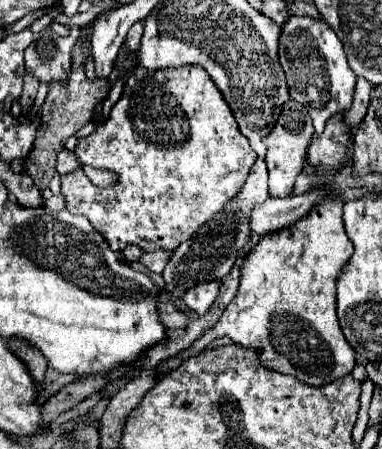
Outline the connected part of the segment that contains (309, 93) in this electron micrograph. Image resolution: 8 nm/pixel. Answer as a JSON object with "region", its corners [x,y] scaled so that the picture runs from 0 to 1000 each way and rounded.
{"region":[[[762,36],[736,71],[730,134],[751,169],[762,218],[804,241],[809,258],[819,263],[825,298],[846,298],[851,272],[866,258],[908,249],[919,241],[935,169],[908,147],[898,98],[882,89],[877,71],[856,62],[851,45]]]}

